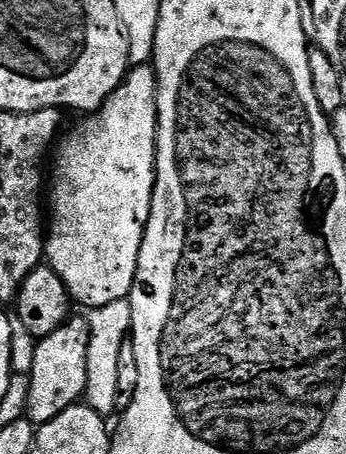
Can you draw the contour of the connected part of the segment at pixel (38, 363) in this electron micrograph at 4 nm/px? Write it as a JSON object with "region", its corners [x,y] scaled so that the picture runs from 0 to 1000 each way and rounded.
{"region":[[[199,698],[145,740],[113,747],[101,756],[104,773],[92,780],[92,815],[87,813],[87,839],[81,846],[81,901],[75,919],[84,930],[107,941],[133,936],[156,916],[191,907],[191,899],[223,892],[240,879],[243,857],[249,855],[249,793],[260,775],[260,722],[254,720],[251,698]]]}

